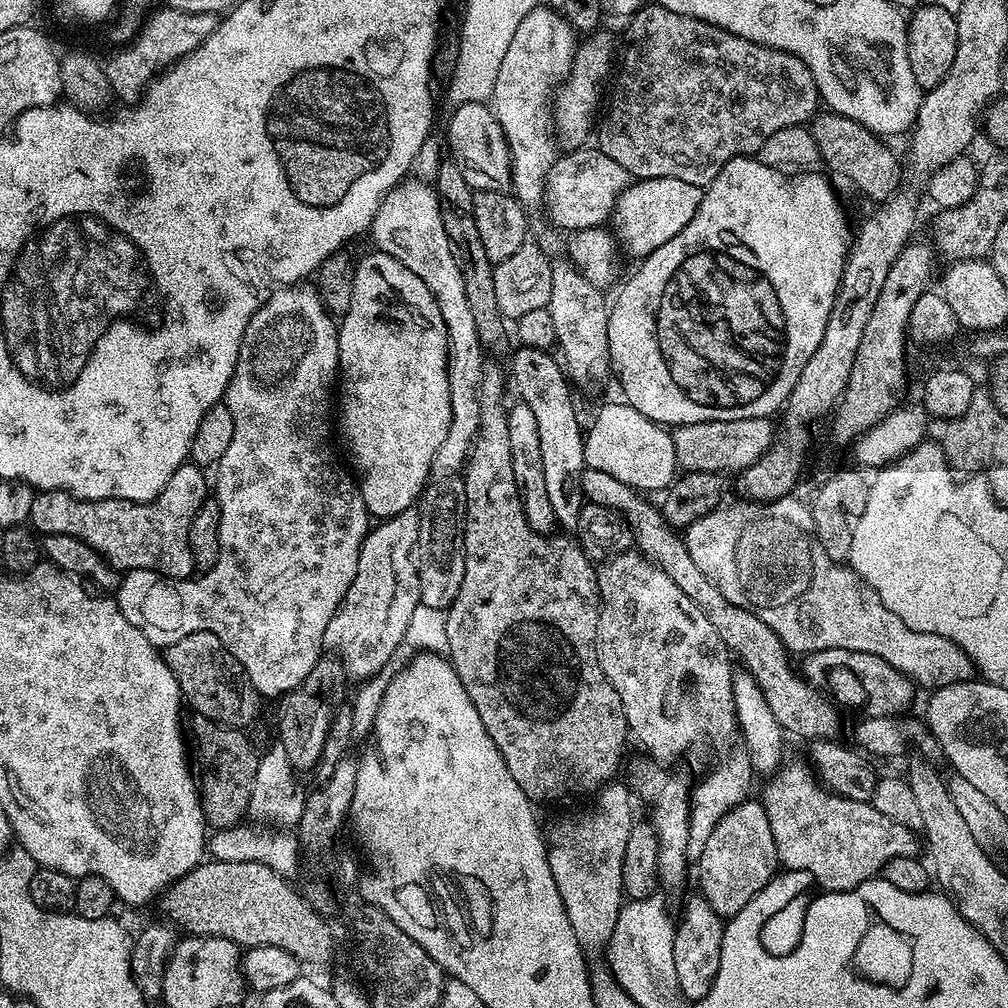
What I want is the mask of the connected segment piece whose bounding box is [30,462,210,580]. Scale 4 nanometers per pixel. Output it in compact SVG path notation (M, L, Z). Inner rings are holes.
M185 462L166 482L166 486L157 493L152 500L143 504L134 504L131 500L80 500L70 493L57 490L55 492L40 492L33 495L32 515L30 524L37 533L50 536L73 536L84 544L89 544L93 552L101 557L112 559L112 564L119 570L130 568L151 568L157 574L168 578L186 580L193 575L194 565L188 535L190 522L194 514L202 506L204 500L209 499L210 484L204 481L204 472L195 468L192 462Z

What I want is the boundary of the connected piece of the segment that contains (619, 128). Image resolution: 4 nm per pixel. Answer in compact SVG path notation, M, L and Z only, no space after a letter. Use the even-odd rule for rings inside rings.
M658 2L647 4L635 9L627 21L629 24L624 32L624 49L621 52L619 49L618 67L614 72L616 85L613 86L612 97L608 100L609 112L604 116L604 133L598 141L600 151L614 158L614 162L618 162L618 166L622 166L622 170L626 170L629 177L636 180L653 180L663 176L678 178L682 182L690 182L703 189L710 182L714 182L718 170L722 170L722 166L726 166L728 160L736 156L752 156L762 146L762 142L770 138L770 134L775 134L777 130L786 130L786 126L807 125L817 113L816 104L818 105L820 100L820 91L816 88L810 70L797 56L791 56L789 52L782 50L763 48L761 44L749 40L740 40L734 34L722 30L717 24L708 24L705 20L696 20L693 16L683 16L674 10L666 10Z

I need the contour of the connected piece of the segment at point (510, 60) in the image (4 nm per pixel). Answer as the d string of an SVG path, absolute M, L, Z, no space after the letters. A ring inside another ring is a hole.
M538 6L530 10L522 22L518 22L518 28L510 38L510 46L506 46L496 71L490 107L504 132L512 156L511 191L524 206L539 205L543 201L544 182L558 159L557 141L553 136L554 112L550 101L554 89L567 77L574 63L578 50L575 38L572 25L557 9L555 12L552 8Z

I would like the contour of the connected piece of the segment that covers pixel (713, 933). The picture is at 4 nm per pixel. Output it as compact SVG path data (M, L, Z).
M695 894L684 904L684 913L675 925L673 938L674 971L677 975L679 995L695 1002L710 994L710 986L714 986L714 978L718 978L718 962L722 958L722 938L725 921L706 902L702 894Z

